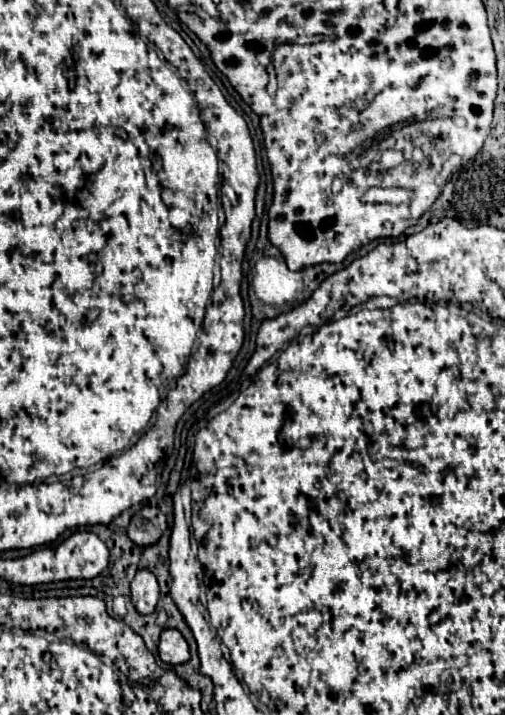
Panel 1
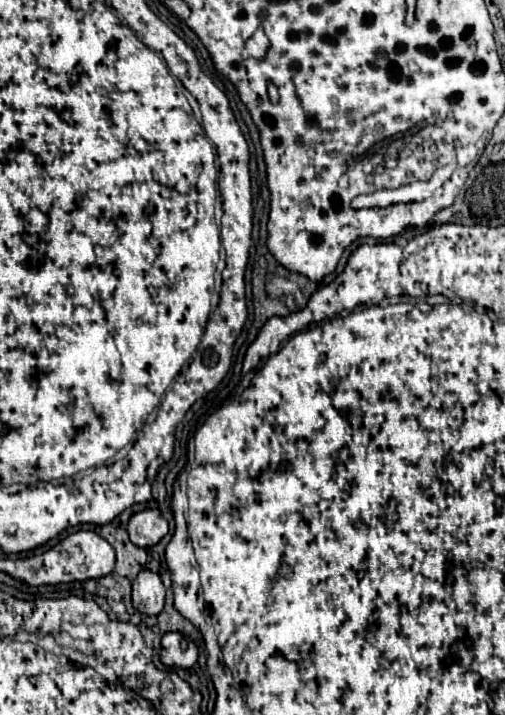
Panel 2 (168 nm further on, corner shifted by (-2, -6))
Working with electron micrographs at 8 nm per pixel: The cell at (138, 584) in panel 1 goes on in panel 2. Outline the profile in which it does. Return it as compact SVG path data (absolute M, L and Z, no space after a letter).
M140 571L132 583L134 607L144 615L158 615L164 607L164 585L158 573Z

